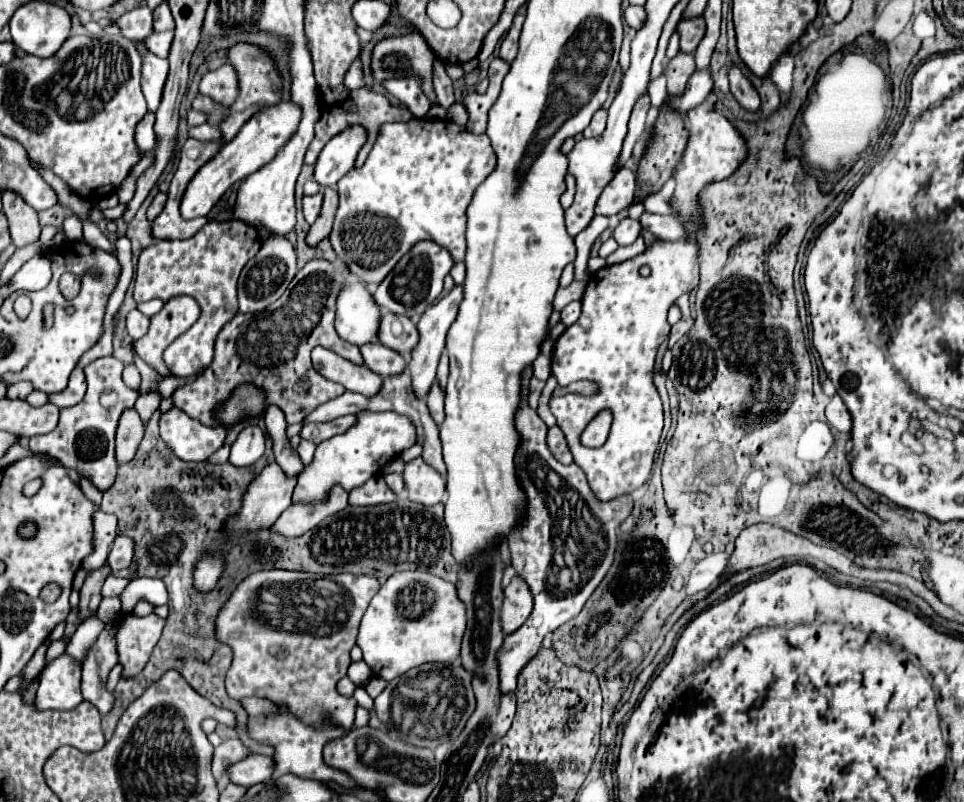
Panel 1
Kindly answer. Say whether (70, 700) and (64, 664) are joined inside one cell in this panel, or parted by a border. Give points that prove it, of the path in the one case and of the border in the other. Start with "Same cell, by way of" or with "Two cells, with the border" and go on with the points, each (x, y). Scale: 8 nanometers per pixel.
Same cell, by way of (68, 682)

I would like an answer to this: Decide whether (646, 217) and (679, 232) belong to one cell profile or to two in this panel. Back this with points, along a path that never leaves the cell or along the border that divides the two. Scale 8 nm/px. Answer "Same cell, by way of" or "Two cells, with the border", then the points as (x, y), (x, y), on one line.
Same cell, by way of (661, 228)

